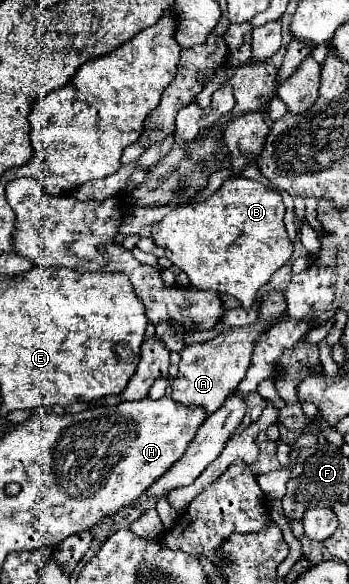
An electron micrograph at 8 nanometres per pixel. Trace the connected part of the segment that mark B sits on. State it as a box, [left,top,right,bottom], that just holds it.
[150,176,294,308]

